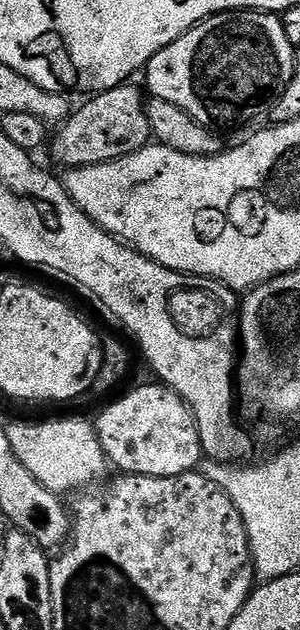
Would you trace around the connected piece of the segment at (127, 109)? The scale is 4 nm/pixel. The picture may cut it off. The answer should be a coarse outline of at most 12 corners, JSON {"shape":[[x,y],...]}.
{"shape":[[144,90],[94,94],[58,126],[68,170],[152,140]]}

